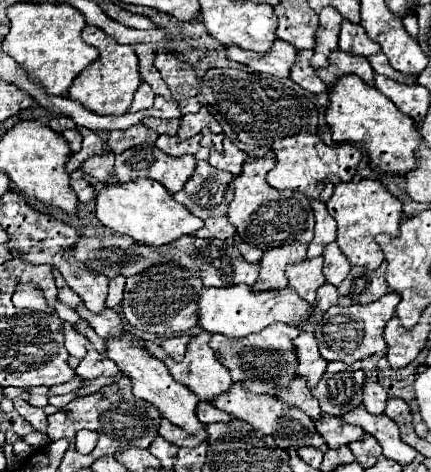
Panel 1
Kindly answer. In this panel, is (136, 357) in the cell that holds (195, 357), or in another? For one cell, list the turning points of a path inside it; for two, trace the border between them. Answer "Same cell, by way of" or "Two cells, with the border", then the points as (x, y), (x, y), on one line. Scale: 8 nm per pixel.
Two cells, with the border (141, 340), (143, 347), (149, 350), (149, 353), (152, 353), (157, 359), (164, 361), (171, 375), (179, 383), (186, 385)

